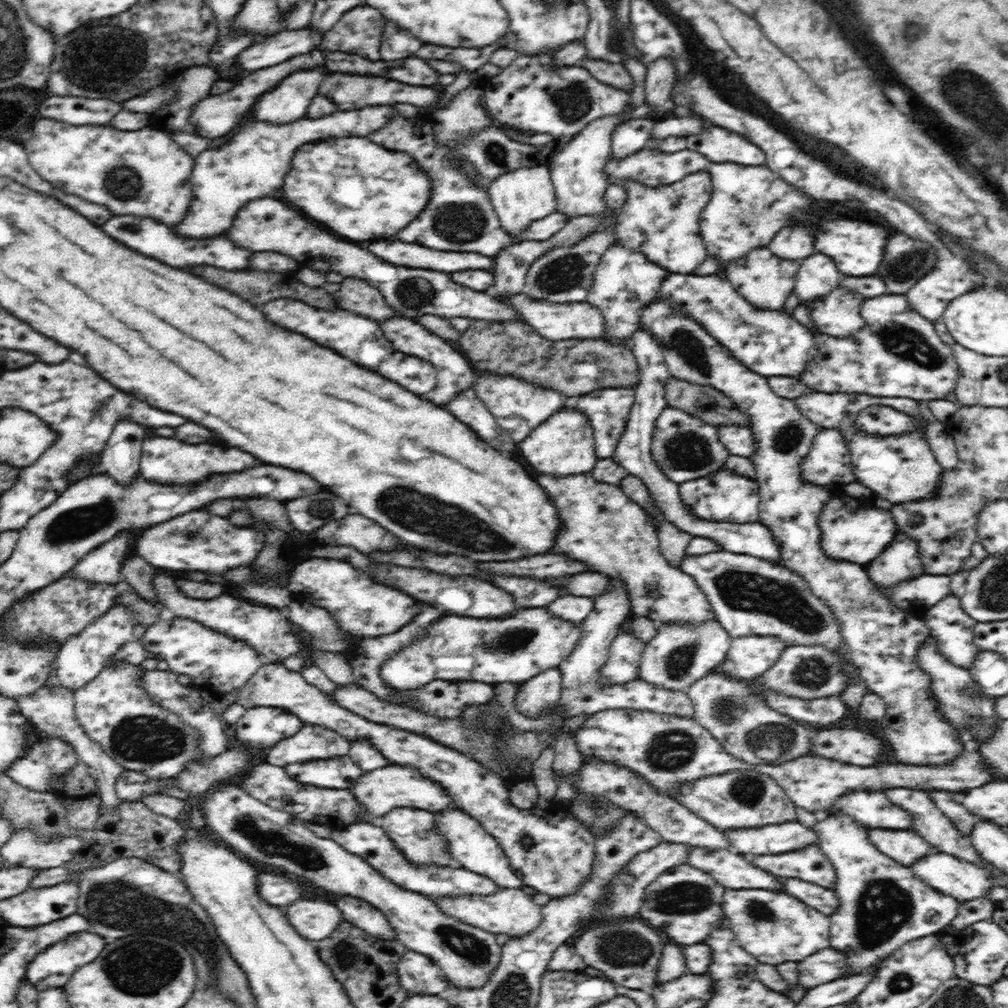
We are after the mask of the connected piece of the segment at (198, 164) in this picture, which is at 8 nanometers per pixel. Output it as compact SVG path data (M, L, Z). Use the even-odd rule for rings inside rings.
M374 105L350 112L334 112L320 120L302 118L294 124L260 122L251 117L250 122L233 132L230 142L218 148L208 148L194 157L190 177L193 199L184 220L172 228L176 234L188 238L212 238L222 234L231 228L238 211L250 200L270 197L274 191L281 190L292 156L300 146L342 136L367 137L384 128L394 116L398 116L394 105Z

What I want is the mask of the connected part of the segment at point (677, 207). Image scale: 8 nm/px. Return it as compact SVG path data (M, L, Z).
M698 172L658 188L650 188L638 182L626 182L624 187L626 202L616 211L615 240L630 250L633 248L636 252L642 252L648 260L654 264L658 263L670 273L690 274L696 270L707 257L707 250L699 233L699 216L702 209L709 203L713 190L709 174Z

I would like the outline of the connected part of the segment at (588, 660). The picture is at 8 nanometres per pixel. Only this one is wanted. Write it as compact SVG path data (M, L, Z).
M613 577L611 585L602 594L593 597L592 612L581 622L581 637L578 644L570 656L557 666L562 675L561 697L557 704L565 718L610 709L634 709L693 718L695 706L685 691L668 690L644 680L616 685L600 681L600 669L608 660L610 644L632 616L627 585L620 577Z

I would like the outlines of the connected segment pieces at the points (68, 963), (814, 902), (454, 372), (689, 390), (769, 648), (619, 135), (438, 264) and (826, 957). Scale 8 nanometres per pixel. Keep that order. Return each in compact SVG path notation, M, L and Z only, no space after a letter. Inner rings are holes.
M87 931L78 932L78 934L74 934L74 936L66 936L64 940L60 940L60 942L48 946L46 950L40 952L40 954L28 964L26 973L27 981L31 985L34 985L34 988L39 991L52 988L52 986L64 986L64 984L70 980L72 972L76 972L80 966L84 966L84 964L88 964L88 962L92 962L92 960L98 958L98 954L102 952L104 944L106 944L106 940L104 940L102 936Z
M785 878L782 887L786 887L788 896L801 901L803 904L818 910L821 914L830 916L836 913L840 901L832 889L826 889L798 878Z
M390 317L380 322L386 340L392 343L392 348L408 354L408 356L418 356L422 360L428 360L436 372L438 372L438 386L436 392L428 392L428 400L432 400L434 404L448 404L459 392L470 388L475 384L477 373L476 370L468 362L467 357L460 351L456 345L450 344L447 340L442 340L442 337L430 334L422 324L416 324L414 320L406 320L404 317Z
M670 377L665 384L667 406L682 410L700 421L718 428L722 425L750 426L748 414L738 411L736 405L723 392Z
M775 635L734 637L717 672L736 681L752 682L772 668L786 647Z
M648 116L620 123L611 134L614 157L621 159L648 146L649 134L656 120Z
M394 238L372 242L368 250L394 266L408 266L436 272L458 272L478 268L488 270L494 264L492 256L484 256L477 252L444 252L418 244L406 244Z
M825 948L825 950L816 952L816 954L808 956L805 960L798 962L798 980L802 986L811 989L826 984L832 980L840 978L842 973L848 971L848 957L846 953L834 950L834 948Z

